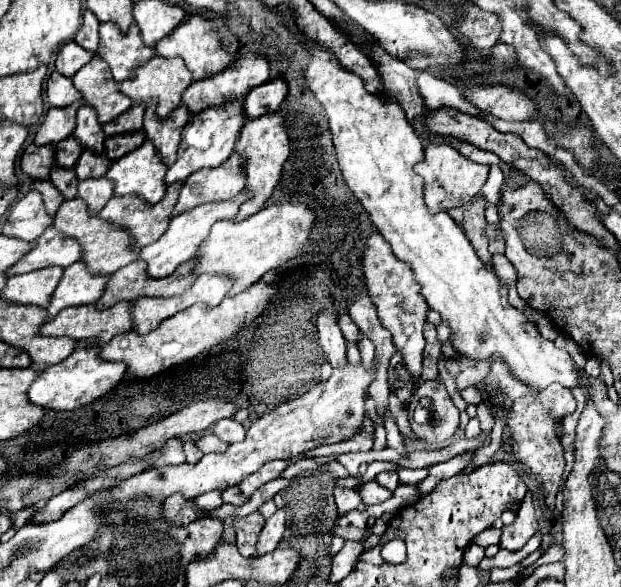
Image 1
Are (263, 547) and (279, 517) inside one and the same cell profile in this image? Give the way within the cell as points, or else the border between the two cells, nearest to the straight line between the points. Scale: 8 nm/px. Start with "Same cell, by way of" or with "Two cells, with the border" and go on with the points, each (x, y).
Same cell, by way of (272, 534)

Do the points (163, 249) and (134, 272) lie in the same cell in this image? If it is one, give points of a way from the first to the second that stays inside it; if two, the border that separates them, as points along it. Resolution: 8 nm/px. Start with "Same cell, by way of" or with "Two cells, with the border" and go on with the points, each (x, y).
Two cells, with the border (138, 260), (146, 263), (148, 276), (155, 279), (162, 279), (167, 277), (167, 275), (172, 275), (173, 271), (177, 270), (177, 267), (189, 261)

